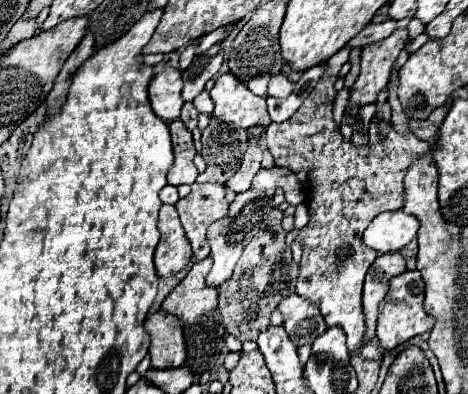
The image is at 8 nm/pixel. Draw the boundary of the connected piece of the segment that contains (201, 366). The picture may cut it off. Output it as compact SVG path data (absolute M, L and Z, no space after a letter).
M204 258L198 260L190 272L186 274L186 278L164 298L162 302L162 310L168 314L174 314L180 318L180 322L184 322L184 336L186 336L186 346L188 346L188 360L186 366L190 370L194 370L196 374L202 372L212 372L216 366L216 360L224 348L224 326L222 326L222 316L218 310L218 290L214 286L206 284L206 274L212 268L212 258Z

